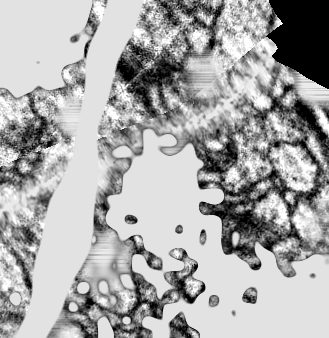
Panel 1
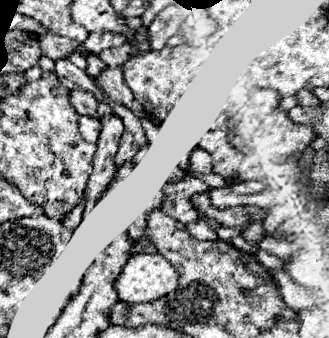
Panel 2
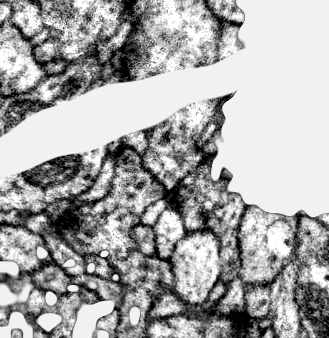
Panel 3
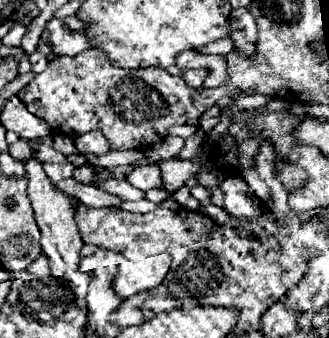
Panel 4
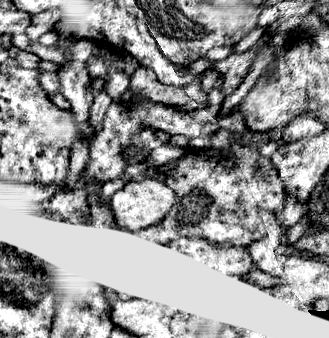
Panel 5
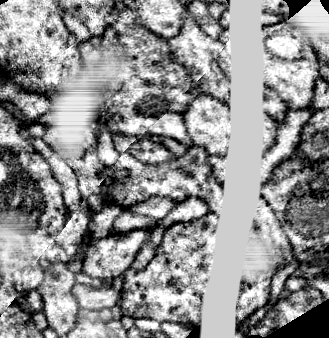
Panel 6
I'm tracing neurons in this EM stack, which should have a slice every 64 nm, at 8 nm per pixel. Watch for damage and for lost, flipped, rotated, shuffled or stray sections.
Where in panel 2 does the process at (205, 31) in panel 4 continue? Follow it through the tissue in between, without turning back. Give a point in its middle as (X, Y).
(300, 51)

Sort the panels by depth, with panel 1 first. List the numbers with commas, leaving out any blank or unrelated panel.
1, 3, 6, 5, 2, 4

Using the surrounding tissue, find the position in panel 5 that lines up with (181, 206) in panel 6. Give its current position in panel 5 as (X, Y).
(87, 143)

